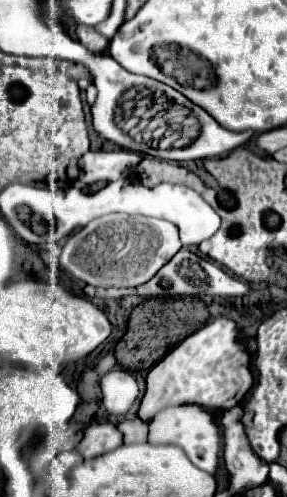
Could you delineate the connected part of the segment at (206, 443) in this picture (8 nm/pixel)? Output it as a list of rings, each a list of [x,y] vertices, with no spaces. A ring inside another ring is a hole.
[[[182,404],[182,406],[168,406],[166,410],[160,410],[150,418],[148,422],[148,442],[150,444],[174,444],[182,446],[190,462],[208,472],[214,474],[220,462],[220,450],[222,450],[222,434],[218,424],[214,422],[214,416],[198,406],[198,404]]]

